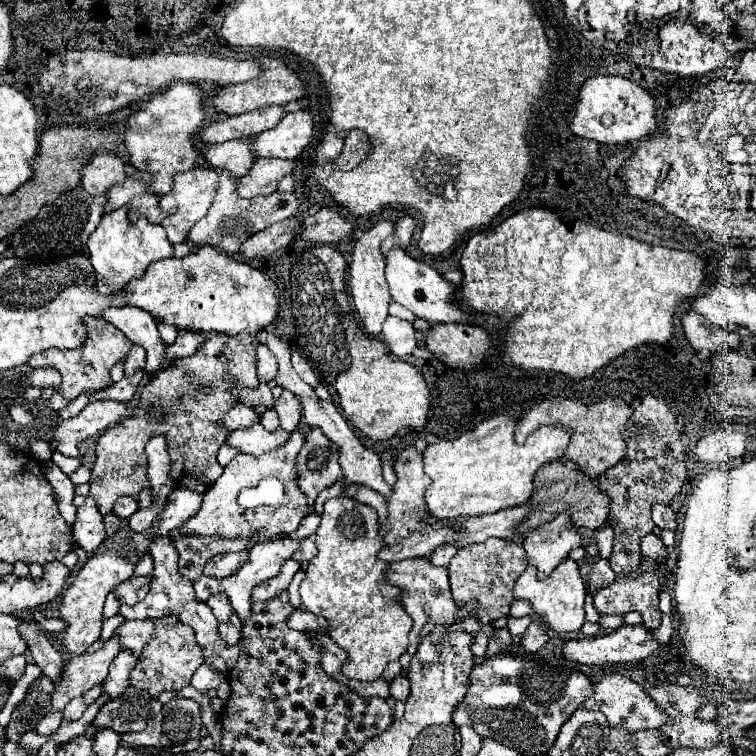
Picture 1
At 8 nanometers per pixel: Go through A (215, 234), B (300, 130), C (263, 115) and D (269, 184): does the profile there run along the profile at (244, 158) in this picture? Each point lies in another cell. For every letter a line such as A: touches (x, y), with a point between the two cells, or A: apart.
A: touches (229, 172)
B: touches (252, 149)
C: touches (229, 139)
D: touches (248, 169)

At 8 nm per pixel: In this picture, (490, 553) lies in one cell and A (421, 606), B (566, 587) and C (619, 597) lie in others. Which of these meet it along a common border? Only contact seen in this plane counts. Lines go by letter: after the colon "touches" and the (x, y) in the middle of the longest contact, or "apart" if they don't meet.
A: touches (453, 598)
B: touches (515, 582)
C: apart

